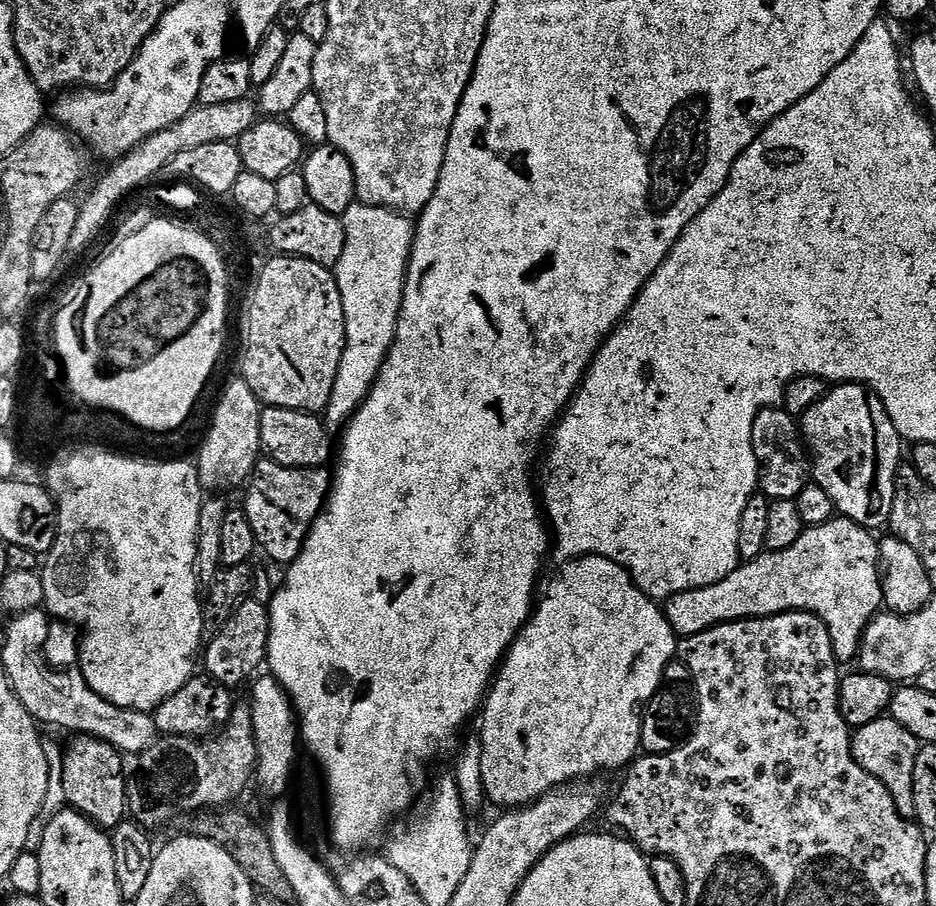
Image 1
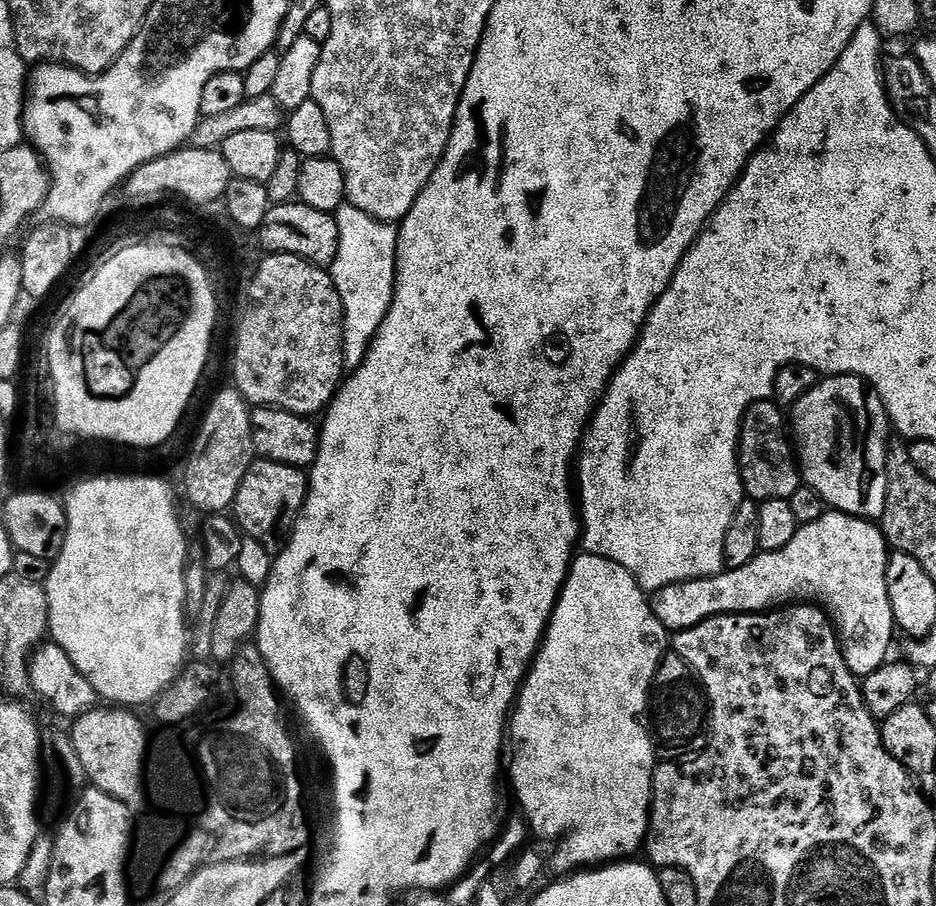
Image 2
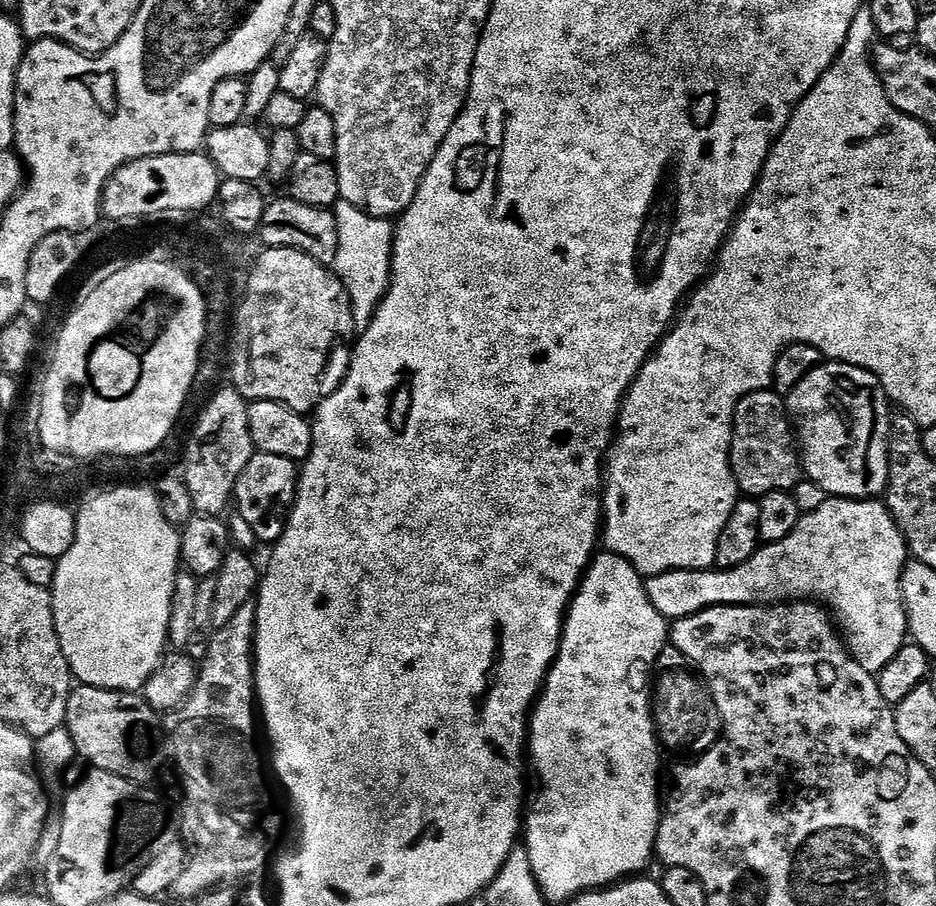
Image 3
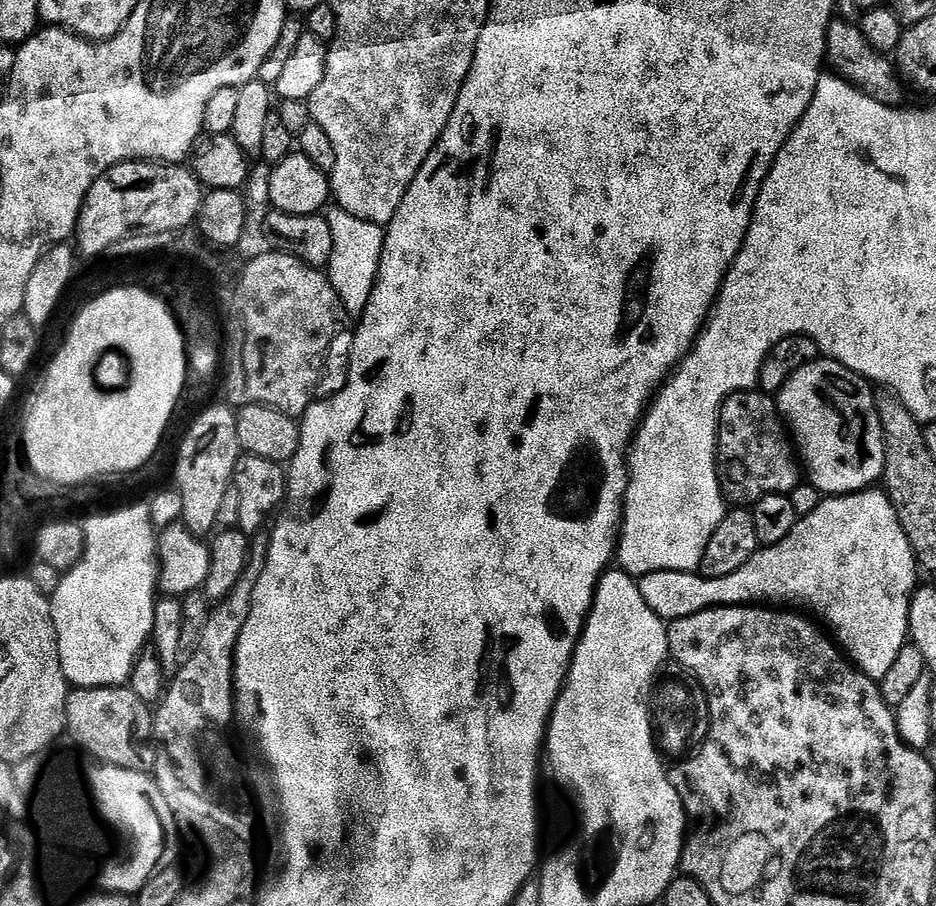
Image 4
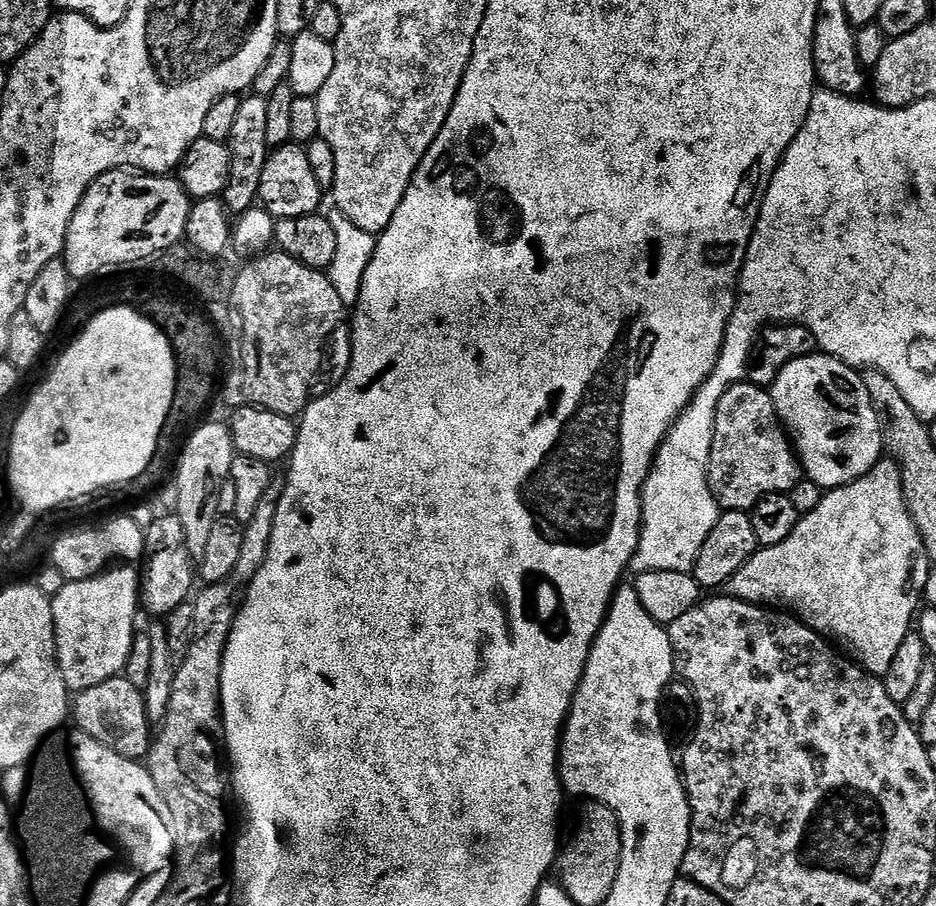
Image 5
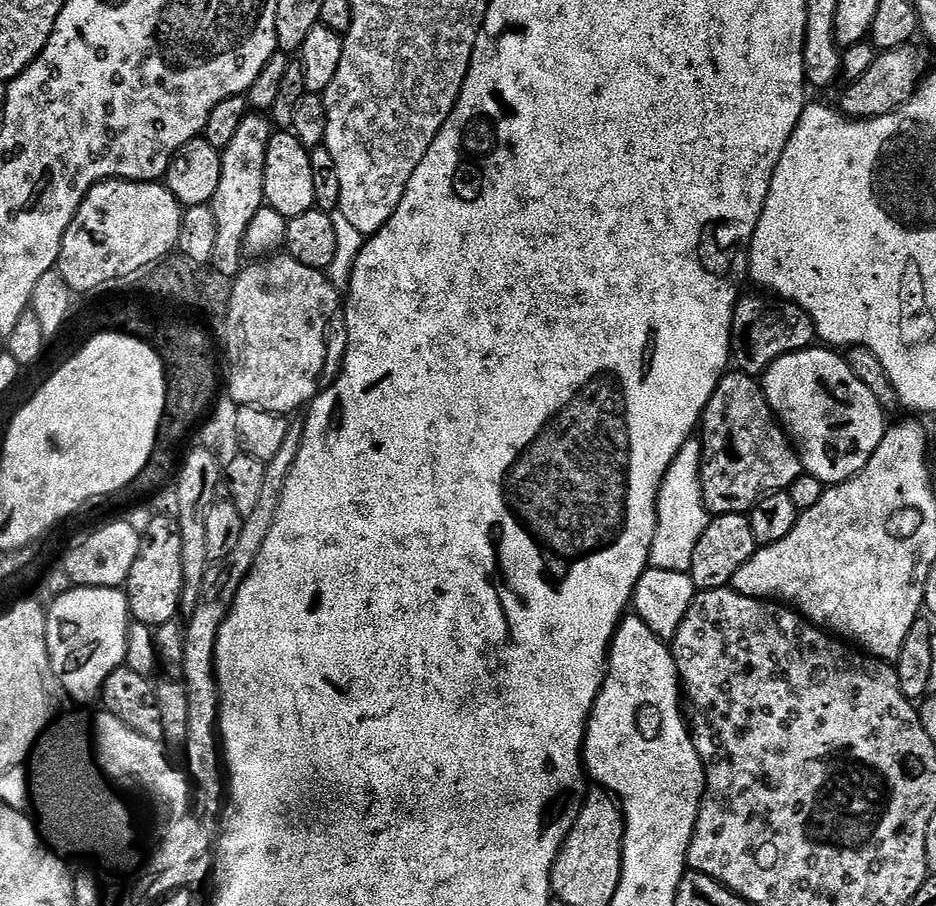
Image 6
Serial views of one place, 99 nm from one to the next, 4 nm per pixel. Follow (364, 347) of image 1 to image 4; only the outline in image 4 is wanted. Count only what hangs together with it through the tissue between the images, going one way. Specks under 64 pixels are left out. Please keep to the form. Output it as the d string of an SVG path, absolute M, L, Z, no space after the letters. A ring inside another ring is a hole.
M339 206L329 207L326 219L331 237L334 238L332 253L326 265L327 278L340 296L341 305L345 309L353 308L353 313L359 314L364 311L372 287L376 285L380 255L384 249L385 229L379 224L371 224L362 218L352 216Z

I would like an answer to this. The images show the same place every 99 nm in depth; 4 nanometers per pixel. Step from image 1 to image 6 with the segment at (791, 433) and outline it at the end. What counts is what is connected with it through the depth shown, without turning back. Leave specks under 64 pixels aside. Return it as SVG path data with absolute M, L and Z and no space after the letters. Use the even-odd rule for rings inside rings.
M729 370L718 382L702 417L702 447L704 460L700 463L700 485L704 491L704 507L709 513L724 516L728 512L747 513L756 507L761 496L769 492L783 492L802 475L799 455L790 443L783 427L772 414L764 397L761 381L744 372Z

